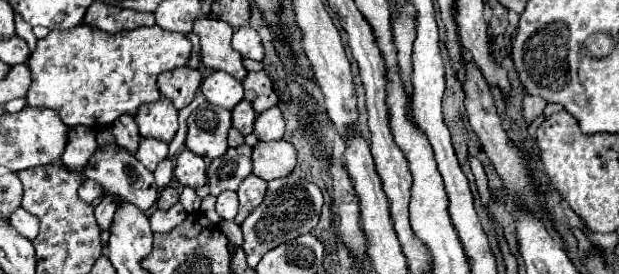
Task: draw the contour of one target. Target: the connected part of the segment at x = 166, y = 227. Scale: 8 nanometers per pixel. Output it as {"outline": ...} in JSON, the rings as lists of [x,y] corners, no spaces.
{"outline":[[[176,203],[176,205],[174,205],[172,209],[168,209],[168,211],[156,209],[156,211],[150,215],[150,225],[152,225],[152,231],[154,231],[154,233],[166,233],[166,231],[170,231],[174,225],[178,225],[184,217],[186,217],[186,211],[182,209],[180,203]]]}

